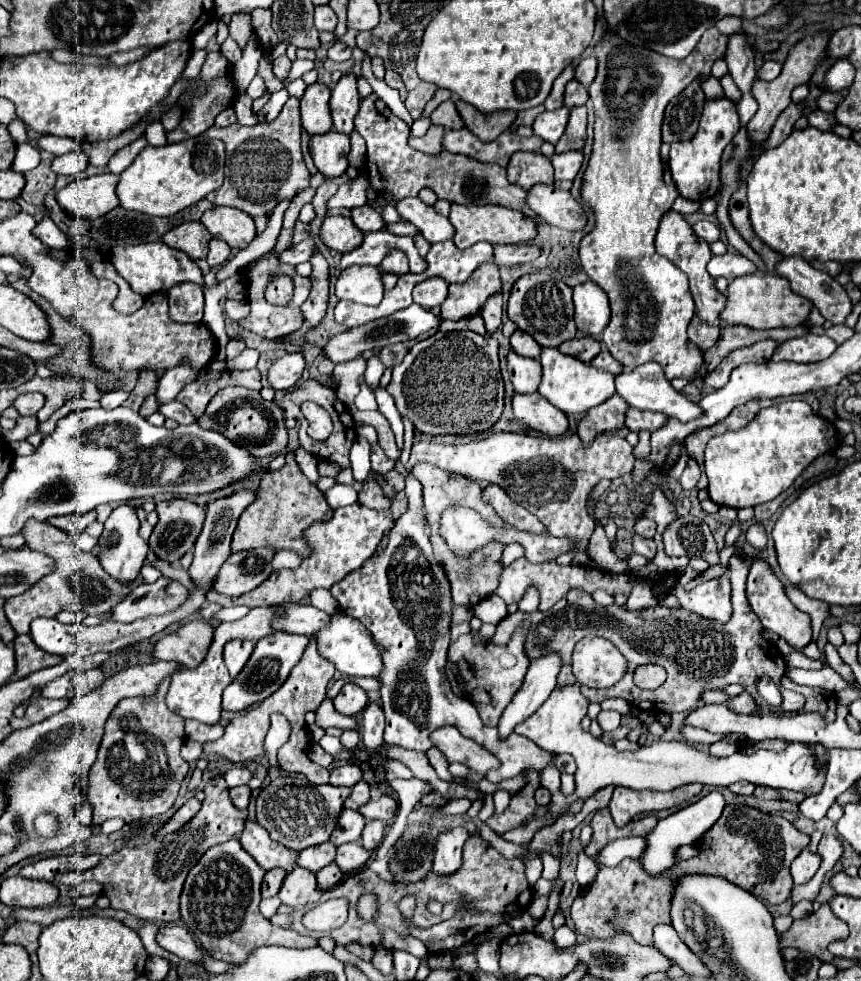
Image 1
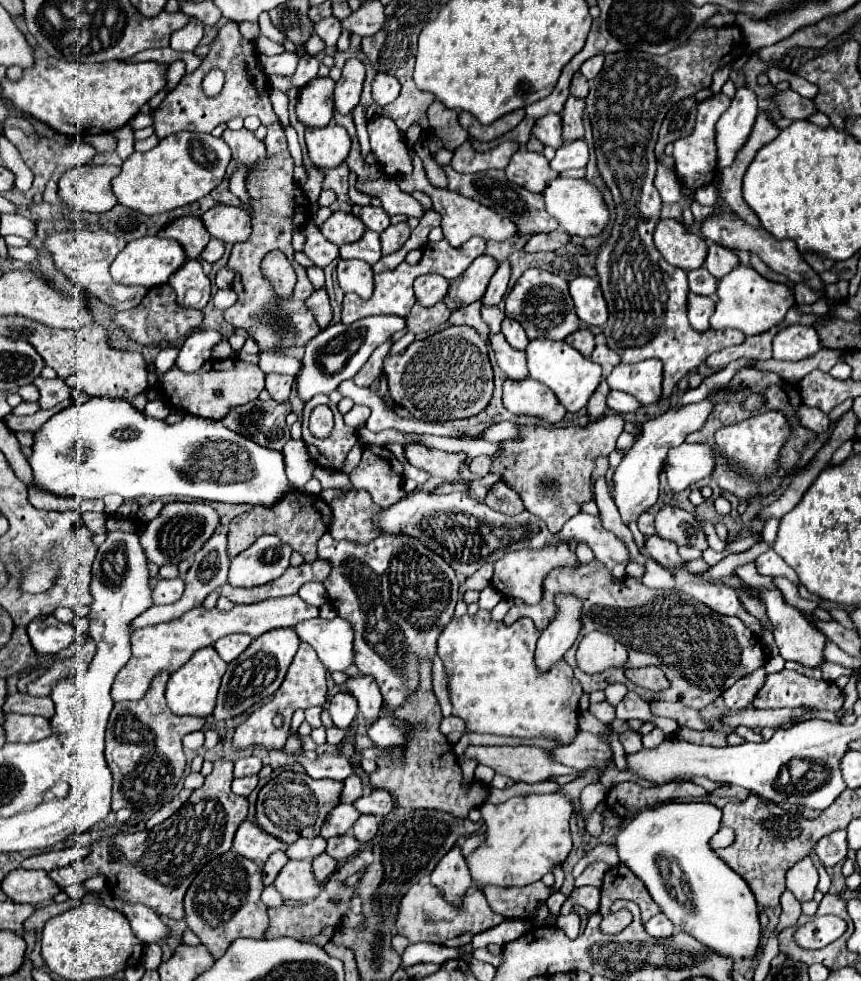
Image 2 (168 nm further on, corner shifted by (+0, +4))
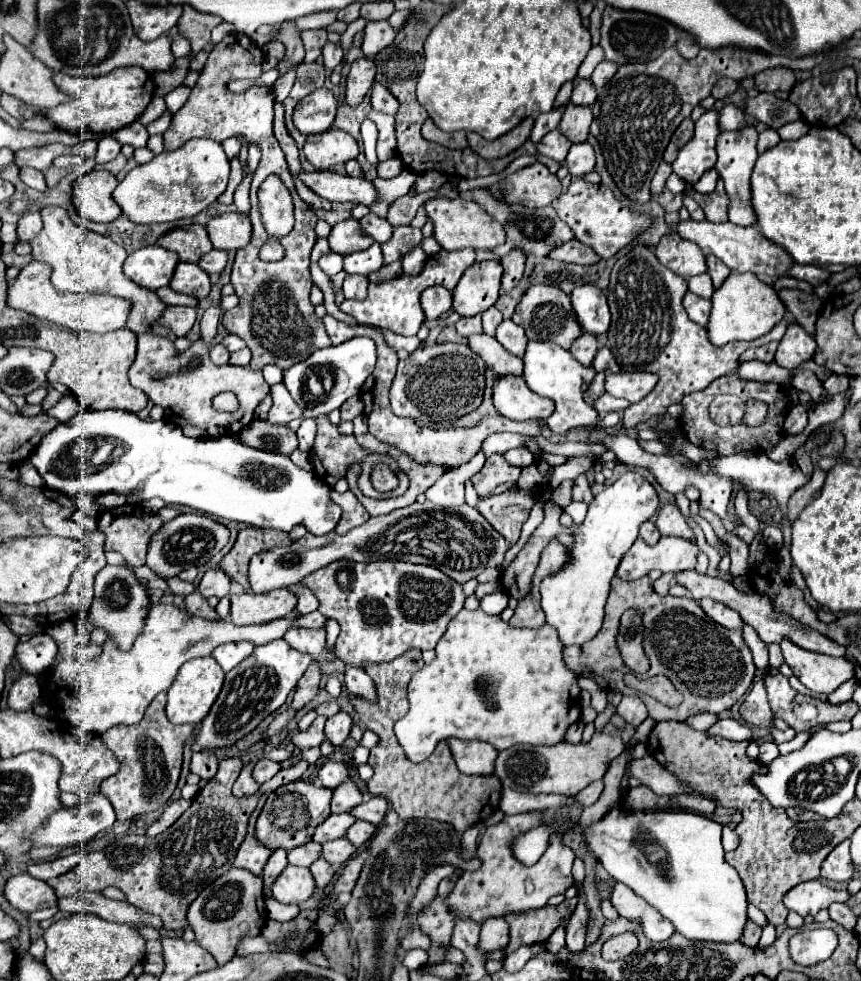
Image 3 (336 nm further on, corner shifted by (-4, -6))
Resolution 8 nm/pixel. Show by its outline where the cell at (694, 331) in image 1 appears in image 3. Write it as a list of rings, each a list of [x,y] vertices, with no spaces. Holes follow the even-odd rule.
[[[687,292],[683,298],[683,306],[695,324],[699,324],[703,328],[707,326],[709,314],[711,314],[711,300],[705,300],[705,298],[699,298],[699,296]]]

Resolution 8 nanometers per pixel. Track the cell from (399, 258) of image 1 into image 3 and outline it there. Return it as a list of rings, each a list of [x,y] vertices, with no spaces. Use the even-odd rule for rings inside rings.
[[[399,226],[399,228],[395,228],[391,240],[381,244],[385,264],[391,264],[391,262],[403,258],[407,252],[411,252],[415,246],[419,246],[421,240],[423,240],[421,230],[417,230],[413,226]]]

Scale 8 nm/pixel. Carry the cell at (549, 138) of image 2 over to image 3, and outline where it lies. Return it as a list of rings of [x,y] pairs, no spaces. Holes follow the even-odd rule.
[[[551,130],[537,144],[537,152],[539,154],[549,156],[549,158],[553,158],[557,162],[565,162],[565,156],[567,156],[569,148],[571,148],[571,142],[559,130]]]

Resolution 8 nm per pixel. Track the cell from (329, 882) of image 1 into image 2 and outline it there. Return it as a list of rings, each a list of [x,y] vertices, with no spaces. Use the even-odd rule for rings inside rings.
[[[319,854],[311,864],[313,864],[315,878],[317,878],[319,882],[325,882],[325,880],[335,872],[335,868],[337,868],[337,862],[335,862],[329,854]]]

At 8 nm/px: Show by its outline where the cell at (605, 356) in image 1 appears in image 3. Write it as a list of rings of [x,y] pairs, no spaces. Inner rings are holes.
[[[601,348],[601,350],[597,352],[597,356],[595,356],[595,360],[593,360],[593,368],[595,368],[595,372],[607,372],[607,374],[621,370],[619,364],[615,362],[613,354],[609,352],[609,348]]]

